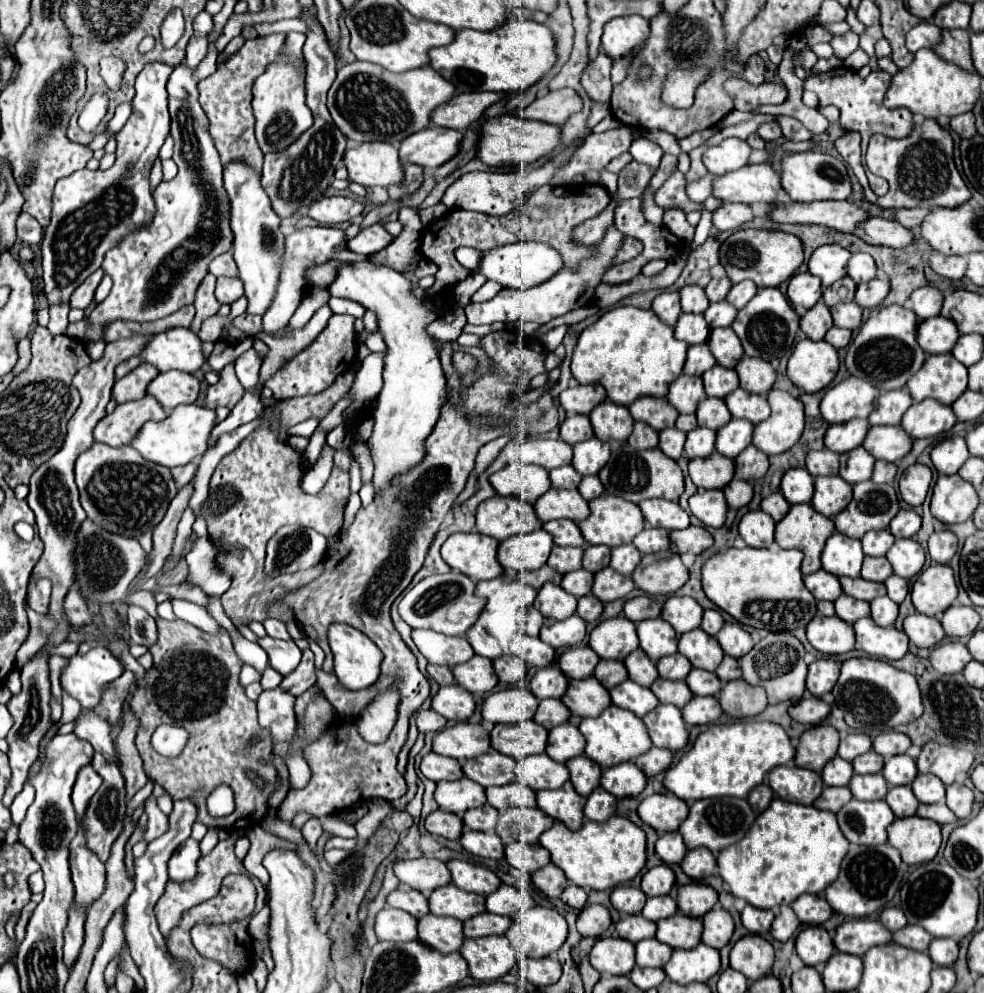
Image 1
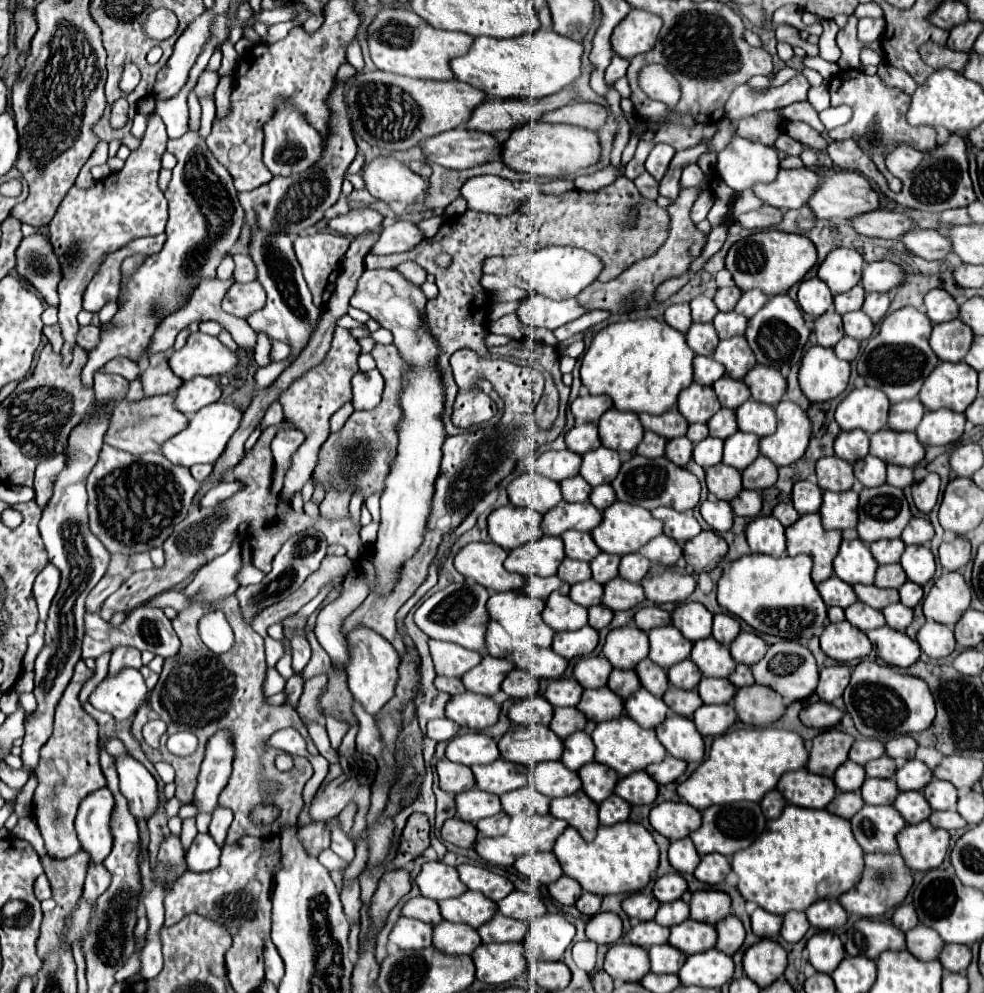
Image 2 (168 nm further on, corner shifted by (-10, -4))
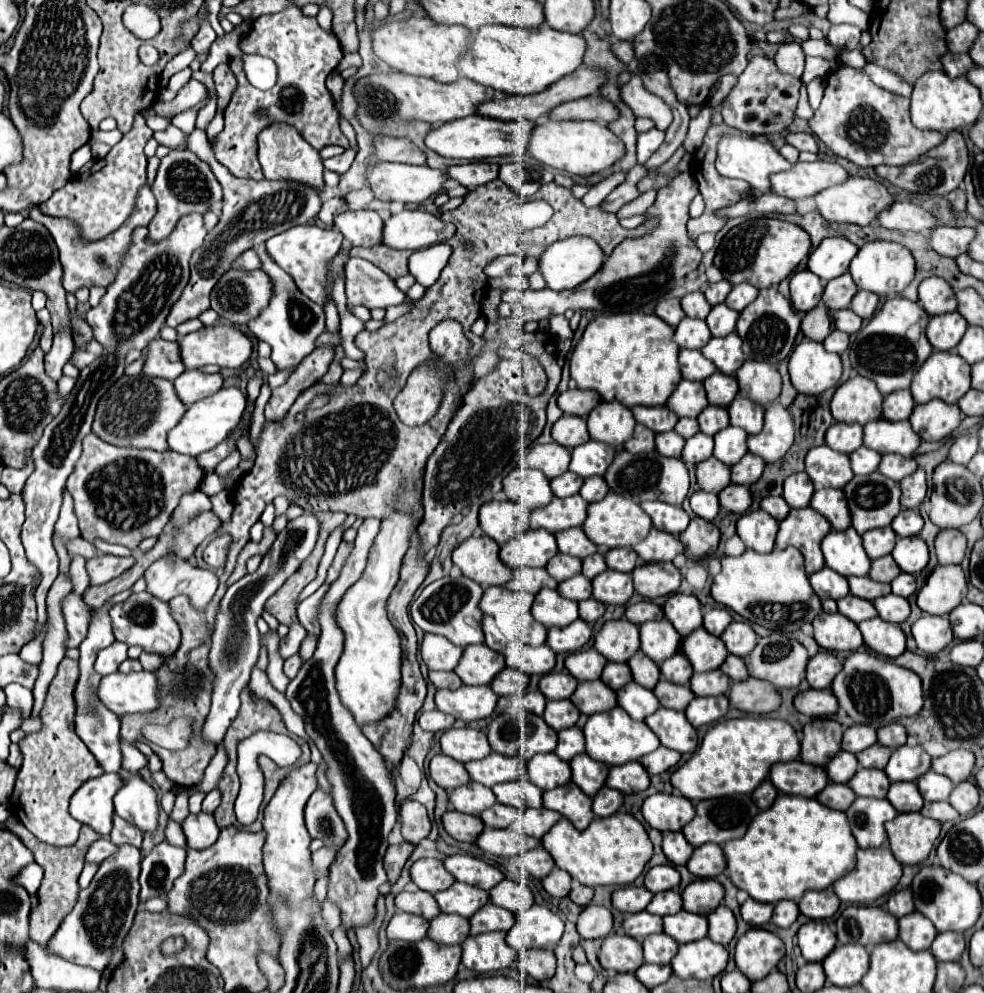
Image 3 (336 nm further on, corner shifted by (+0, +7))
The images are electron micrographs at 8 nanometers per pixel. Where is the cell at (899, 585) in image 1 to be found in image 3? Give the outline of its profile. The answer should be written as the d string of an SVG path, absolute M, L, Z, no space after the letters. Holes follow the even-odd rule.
M902 572L902 574L898 574L898 576L892 580L892 592L894 592L896 596L908 598L910 594L914 594L914 590L916 590L916 580L914 580L912 574Z

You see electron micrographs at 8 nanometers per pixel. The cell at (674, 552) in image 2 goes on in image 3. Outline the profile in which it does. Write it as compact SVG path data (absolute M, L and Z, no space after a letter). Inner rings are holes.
M650 528L650 534L642 542L638 542L634 550L644 562L668 562L676 554L684 552L684 546L676 536Z

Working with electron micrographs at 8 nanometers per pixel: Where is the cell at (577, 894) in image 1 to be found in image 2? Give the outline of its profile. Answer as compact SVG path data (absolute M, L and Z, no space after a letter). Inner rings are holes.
M582 893L582 897L576 901L576 909L584 915L596 915L600 911L600 903L602 903L602 897L594 895L594 893Z

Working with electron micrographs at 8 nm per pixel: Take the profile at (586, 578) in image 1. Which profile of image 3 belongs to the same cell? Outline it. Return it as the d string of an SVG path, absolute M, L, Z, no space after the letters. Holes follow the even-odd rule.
M576 574L564 582L558 584L558 592L564 596L564 598L570 598L570 600L586 600L592 596L592 584L588 578L584 578L582 574Z

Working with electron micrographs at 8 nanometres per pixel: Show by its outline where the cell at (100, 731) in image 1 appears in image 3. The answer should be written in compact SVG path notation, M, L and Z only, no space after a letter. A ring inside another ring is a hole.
M122 772L122 788L114 796L114 810L120 818L152 832L158 824L158 802L154 788L134 772Z

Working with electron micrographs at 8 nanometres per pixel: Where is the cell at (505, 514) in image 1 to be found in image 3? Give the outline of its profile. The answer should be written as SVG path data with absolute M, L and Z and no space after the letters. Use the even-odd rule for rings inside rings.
M490 500L480 506L480 528L498 544L504 544L510 538L526 532L528 518L530 510L510 500Z

